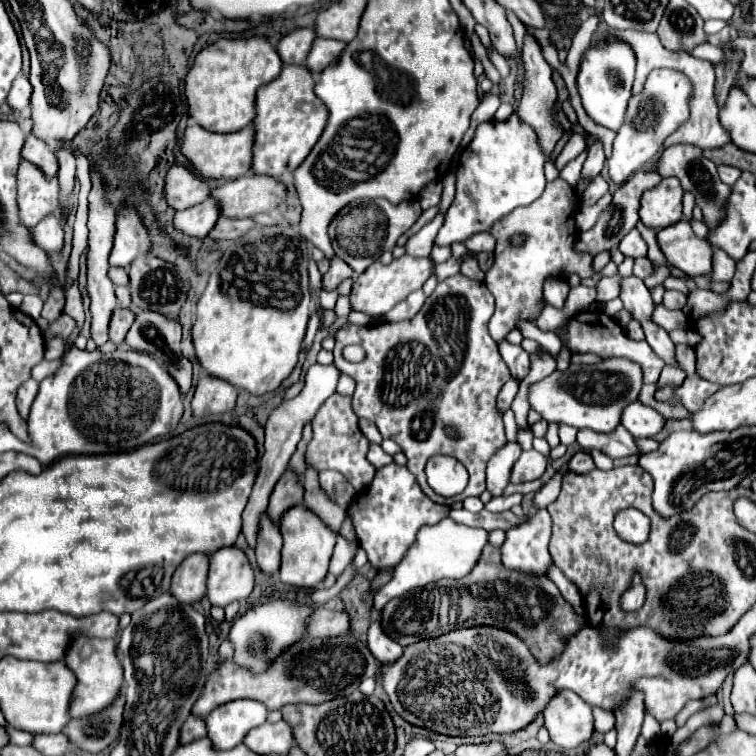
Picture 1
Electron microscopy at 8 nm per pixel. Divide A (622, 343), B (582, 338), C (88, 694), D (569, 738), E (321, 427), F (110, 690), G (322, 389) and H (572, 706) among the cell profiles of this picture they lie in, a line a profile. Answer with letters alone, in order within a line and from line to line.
A B
C F
D H
E
G

